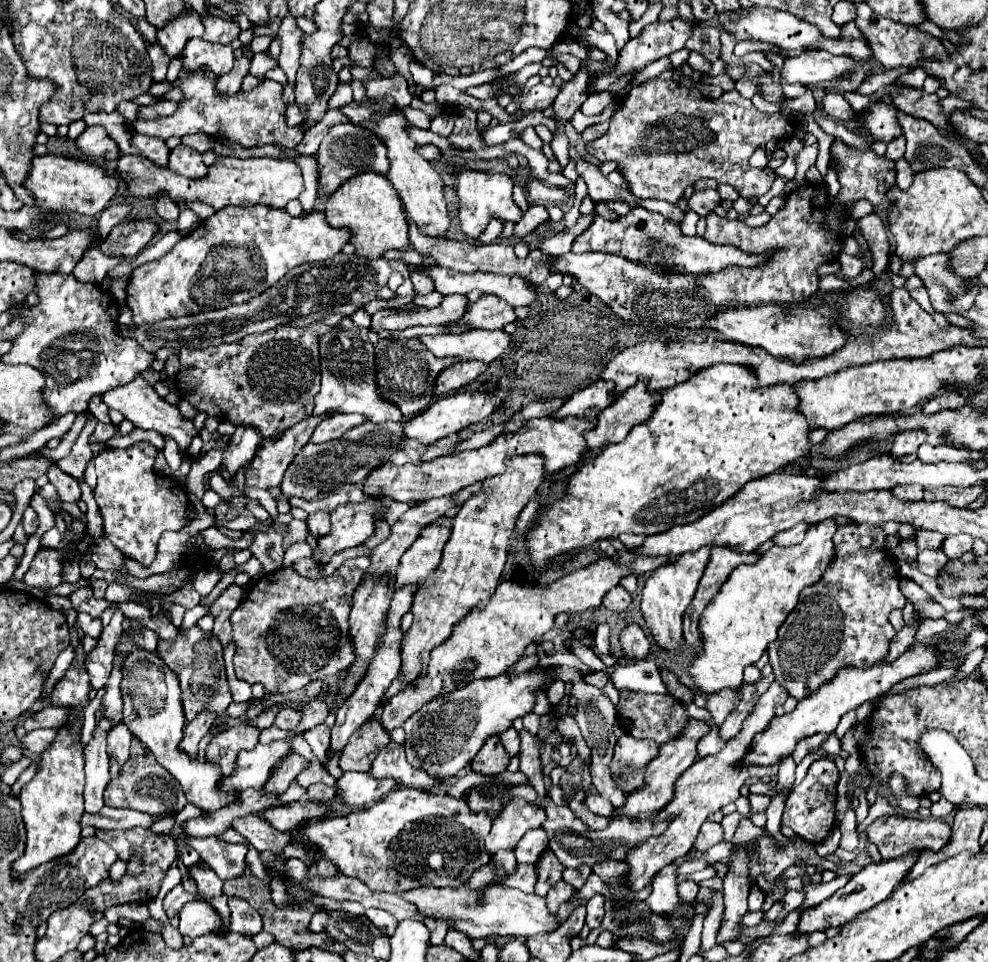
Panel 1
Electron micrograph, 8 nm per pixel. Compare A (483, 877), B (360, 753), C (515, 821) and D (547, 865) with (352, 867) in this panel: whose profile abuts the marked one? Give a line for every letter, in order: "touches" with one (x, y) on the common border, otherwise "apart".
A: touches (476, 870)
B: apart
C: touches (484, 839)
D: apart

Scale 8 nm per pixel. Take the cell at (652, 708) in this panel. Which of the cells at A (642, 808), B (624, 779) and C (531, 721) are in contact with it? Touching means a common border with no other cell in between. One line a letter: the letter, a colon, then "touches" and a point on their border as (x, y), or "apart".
A: touches (678, 733)
B: touches (642, 738)
C: apart

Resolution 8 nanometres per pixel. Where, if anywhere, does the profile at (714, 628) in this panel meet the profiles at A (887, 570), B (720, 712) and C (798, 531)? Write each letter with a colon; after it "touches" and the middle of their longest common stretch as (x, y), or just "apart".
A: touches (806, 587)
B: touches (722, 688)
C: touches (794, 544)

